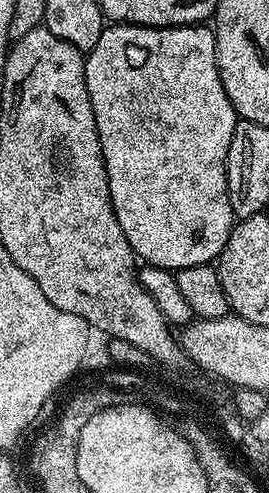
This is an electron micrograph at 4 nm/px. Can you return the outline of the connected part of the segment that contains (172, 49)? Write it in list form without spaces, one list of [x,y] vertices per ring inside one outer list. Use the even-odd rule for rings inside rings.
[[[208,25],[186,27],[105,26],[102,37],[98,37],[98,45],[94,45],[94,49],[90,49],[86,53],[84,76],[86,77],[90,105],[94,109],[94,121],[98,125],[98,137],[102,145],[102,157],[110,185],[112,208],[118,217],[118,225],[122,225],[122,233],[126,233],[126,241],[130,241],[130,249],[136,255],[137,260],[143,261],[147,266],[161,267],[173,273],[194,265],[211,264],[213,261],[219,260],[234,226],[234,216],[230,209],[230,197],[228,196],[228,154],[238,116],[230,97],[226,97],[226,89],[222,89],[222,77],[216,56],[215,30]]]

